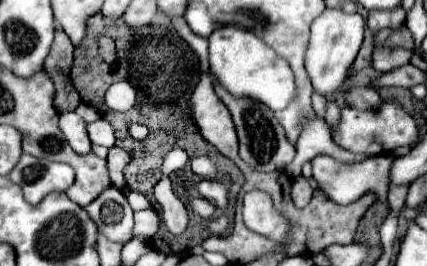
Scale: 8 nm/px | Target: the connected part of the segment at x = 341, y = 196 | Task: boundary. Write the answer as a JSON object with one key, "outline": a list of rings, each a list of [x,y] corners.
{"outline":[[[319,155],[313,159],[313,177],[317,179],[319,187],[329,195],[331,201],[339,205],[349,205],[357,201],[367,191],[377,191],[379,201],[387,203],[387,189],[389,189],[389,169],[391,161],[395,161],[393,155],[379,155],[373,159],[363,159],[359,163],[343,163],[337,159],[331,159],[327,155]]]}

